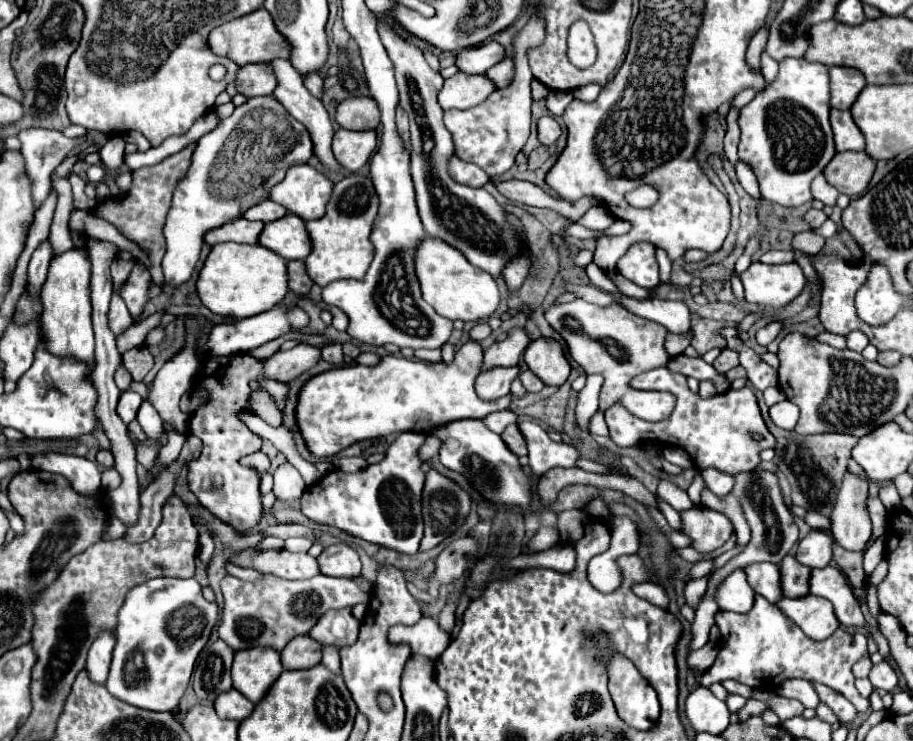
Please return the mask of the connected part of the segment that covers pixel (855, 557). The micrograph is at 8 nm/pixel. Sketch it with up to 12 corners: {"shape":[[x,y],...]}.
{"shape":[[834,544],[834,562],[848,576],[854,594],[862,594],[862,552]]}

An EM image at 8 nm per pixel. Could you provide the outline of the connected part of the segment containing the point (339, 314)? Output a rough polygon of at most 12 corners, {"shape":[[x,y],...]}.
{"shape":[[320,302],[334,314],[332,326],[340,332],[348,328],[348,316],[334,306]]}

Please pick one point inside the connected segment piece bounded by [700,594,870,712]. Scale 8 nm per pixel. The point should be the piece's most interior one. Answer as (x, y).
(761, 649)

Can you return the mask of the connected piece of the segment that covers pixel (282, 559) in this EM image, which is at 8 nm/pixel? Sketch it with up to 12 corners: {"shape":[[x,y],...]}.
{"shape":[[242,550],[232,562],[286,580],[320,572],[316,558]]}

